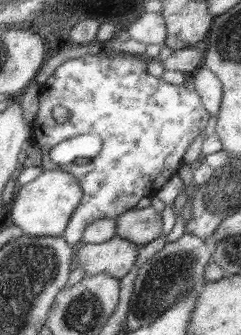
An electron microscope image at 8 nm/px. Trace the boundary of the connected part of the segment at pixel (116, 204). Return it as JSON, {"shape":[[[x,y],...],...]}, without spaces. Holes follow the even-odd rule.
{"shape":[[[101,51],[93,55],[65,60],[53,70],[40,89],[39,108],[30,126],[38,155],[37,163],[41,169],[67,169],[82,189],[79,205],[73,210],[63,233],[64,241],[75,249],[82,244],[80,240],[89,223],[96,219],[116,218],[124,211],[135,208],[141,197],[152,197],[161,189],[183,164],[183,154],[187,146],[195,137],[203,133],[209,116],[193,87],[191,74],[185,75],[184,81],[179,85],[167,83],[161,77],[154,77],[147,73],[145,65],[129,53],[117,55]],[[55,105],[65,107],[69,111],[69,119],[62,124],[52,120],[51,109]],[[83,133],[95,133],[101,137],[101,149],[92,160],[81,161],[78,165],[72,163],[58,165],[51,161],[49,157],[51,147],[69,137]]]}

